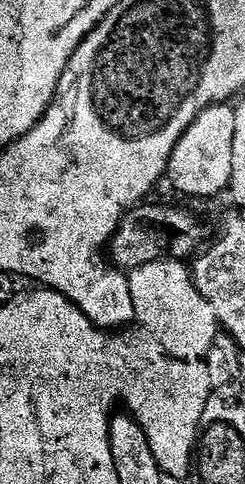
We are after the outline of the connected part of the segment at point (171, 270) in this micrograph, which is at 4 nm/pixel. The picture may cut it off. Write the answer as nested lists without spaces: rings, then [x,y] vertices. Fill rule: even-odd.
[[[149,259],[142,267],[128,273],[136,321],[145,325],[143,328],[155,338],[169,357],[177,357],[179,361],[207,358],[218,332],[212,304],[192,280],[191,268],[183,260],[160,260]]]

